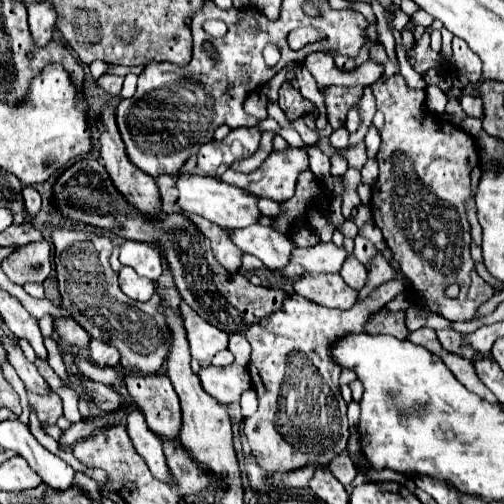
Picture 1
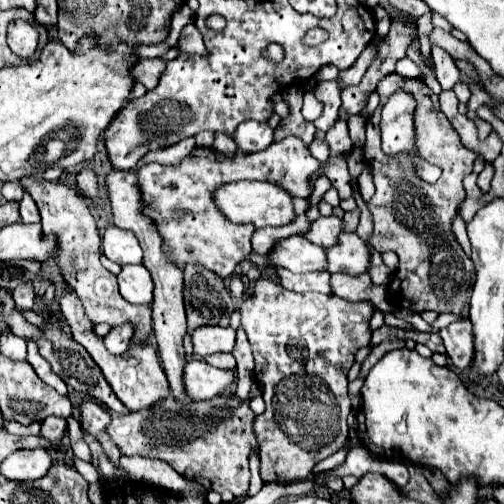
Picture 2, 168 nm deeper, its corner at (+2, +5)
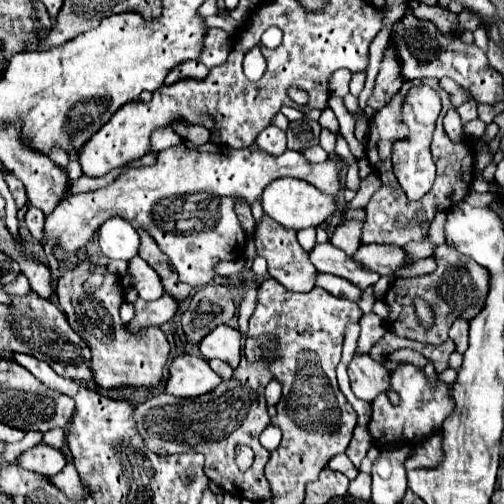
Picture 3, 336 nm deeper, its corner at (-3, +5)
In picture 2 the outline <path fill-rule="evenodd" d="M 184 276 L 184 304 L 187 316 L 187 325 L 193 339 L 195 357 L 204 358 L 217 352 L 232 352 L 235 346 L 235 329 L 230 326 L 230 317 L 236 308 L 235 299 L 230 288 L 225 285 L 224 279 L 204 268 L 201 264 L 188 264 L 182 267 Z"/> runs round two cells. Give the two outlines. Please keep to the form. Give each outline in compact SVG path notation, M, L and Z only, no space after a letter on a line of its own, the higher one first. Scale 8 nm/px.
M201 264L185 265L182 267L182 273L184 276L184 304L189 332L204 325L230 326L230 317L236 308L236 303L233 305L233 301L236 301L231 295L230 288L225 285L224 279L213 270L204 268Z
M204 325L190 332L195 357L204 358L217 352L232 352L236 333L231 326Z

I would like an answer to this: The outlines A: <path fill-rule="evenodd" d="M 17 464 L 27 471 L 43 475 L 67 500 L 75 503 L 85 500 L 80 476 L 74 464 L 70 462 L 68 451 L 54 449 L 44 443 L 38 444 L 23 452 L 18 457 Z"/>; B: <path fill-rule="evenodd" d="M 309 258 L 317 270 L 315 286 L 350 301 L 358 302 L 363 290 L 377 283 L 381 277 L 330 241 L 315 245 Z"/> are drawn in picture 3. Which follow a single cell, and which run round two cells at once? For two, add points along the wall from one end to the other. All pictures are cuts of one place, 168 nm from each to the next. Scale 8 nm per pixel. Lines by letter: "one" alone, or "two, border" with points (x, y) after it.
A: two, border (69, 462), (59, 472), (46, 477)
B: two, border (317, 272), (341, 276), (362, 290)

